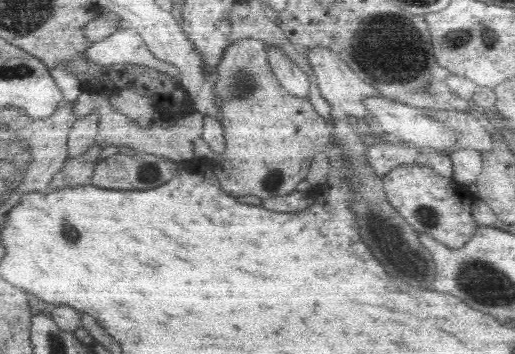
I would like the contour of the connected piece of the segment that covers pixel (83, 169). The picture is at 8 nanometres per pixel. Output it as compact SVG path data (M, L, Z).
M92 145L83 154L68 158L57 174L51 179L48 190L90 184L97 164L96 159L98 159L98 155L102 151L103 147Z

